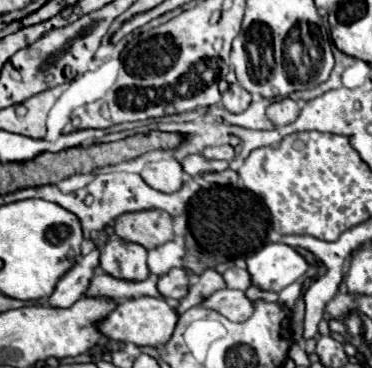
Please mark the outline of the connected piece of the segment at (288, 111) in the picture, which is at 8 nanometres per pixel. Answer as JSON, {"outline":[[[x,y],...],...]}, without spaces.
{"outline":[[[283,98],[267,108],[267,116],[275,126],[285,126],[295,122],[295,118],[299,116],[299,106],[291,98]]]}

